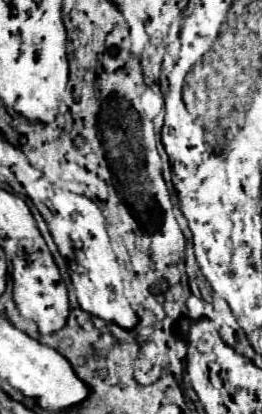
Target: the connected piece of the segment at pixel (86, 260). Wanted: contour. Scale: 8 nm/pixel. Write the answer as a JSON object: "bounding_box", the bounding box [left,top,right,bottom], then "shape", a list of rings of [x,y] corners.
{"bounding_box":[46,183,138,331],"shape":[[[55,183],[54,187],[50,187],[50,197],[46,205],[52,211],[52,219],[48,221],[48,227],[54,237],[54,243],[58,245],[58,251],[68,263],[68,273],[72,277],[80,307],[90,315],[116,323],[126,331],[134,329],[138,325],[138,315],[124,297],[122,273],[110,245],[102,209],[88,197],[70,193]]]}

